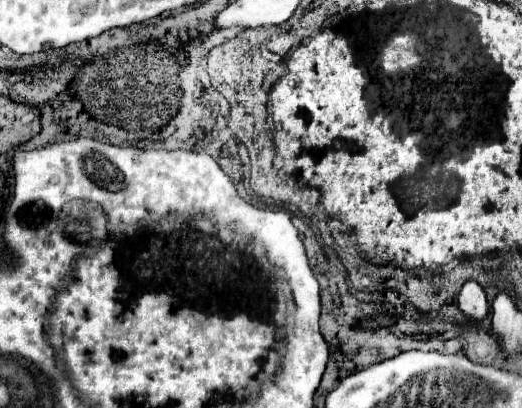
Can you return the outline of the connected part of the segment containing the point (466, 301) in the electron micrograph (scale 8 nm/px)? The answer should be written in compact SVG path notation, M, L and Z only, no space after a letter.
M465 281L459 293L459 309L477 321L481 321L489 313L489 303L485 289L477 281Z

